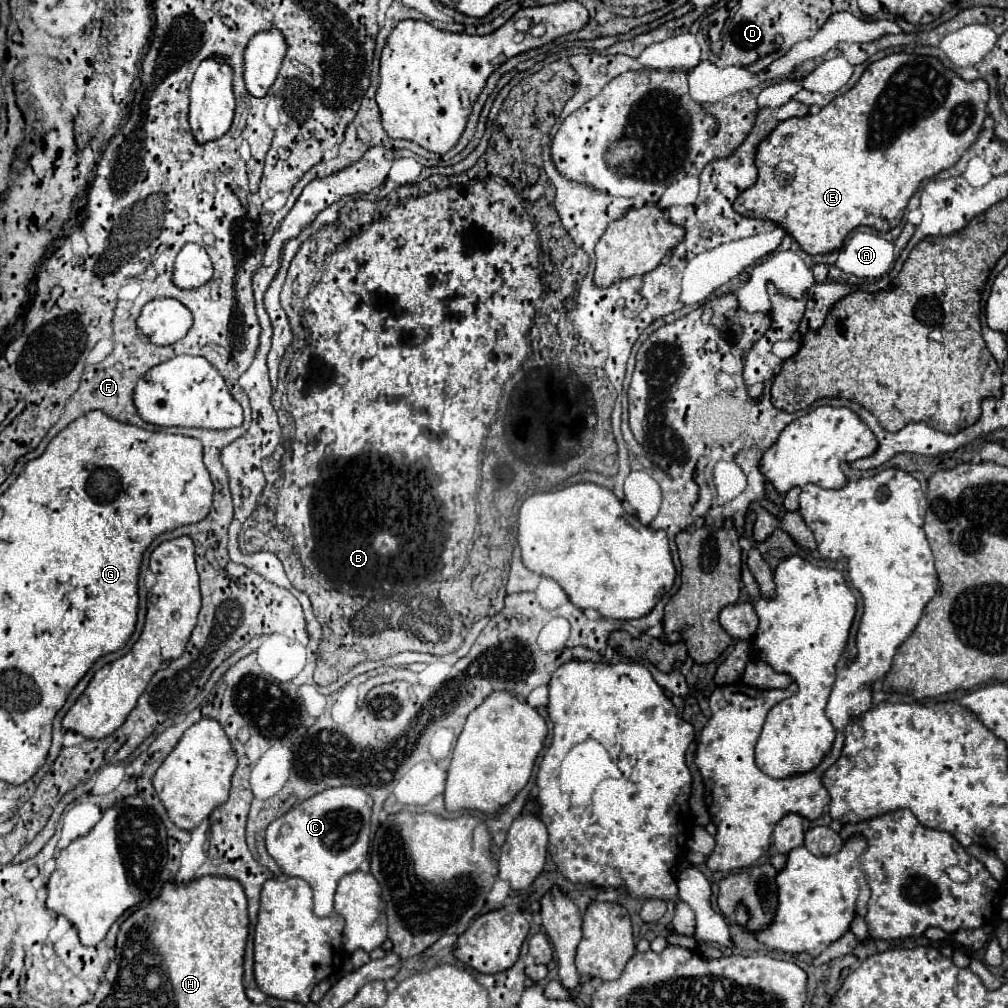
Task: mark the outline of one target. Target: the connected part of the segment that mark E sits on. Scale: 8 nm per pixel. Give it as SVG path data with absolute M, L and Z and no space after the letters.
M913 54L885 56L885 58L869 64L867 70L863 72L863 76L859 78L859 82L849 92L833 98L819 114L815 114L815 116L807 114L803 118L789 118L789 120L781 122L759 144L757 156L755 156L755 166L759 170L759 178L751 188L747 188L745 192L741 192L737 196L737 200L733 202L733 210L741 216L747 216L747 218L763 218L763 220L775 222L785 232L789 232L807 254L829 254L833 250L839 250L843 246L847 234L859 226L871 226L879 232L889 232L903 220L903 212L907 208L907 202L919 190L919 184L923 180L937 176L941 170L955 166L959 162L959 158L963 156L963 152L977 140L977 134L981 132L981 124L987 116L987 100L989 100L989 88L987 88L985 80L965 82L963 78L959 78L953 70L945 68L933 56L913 56Z

